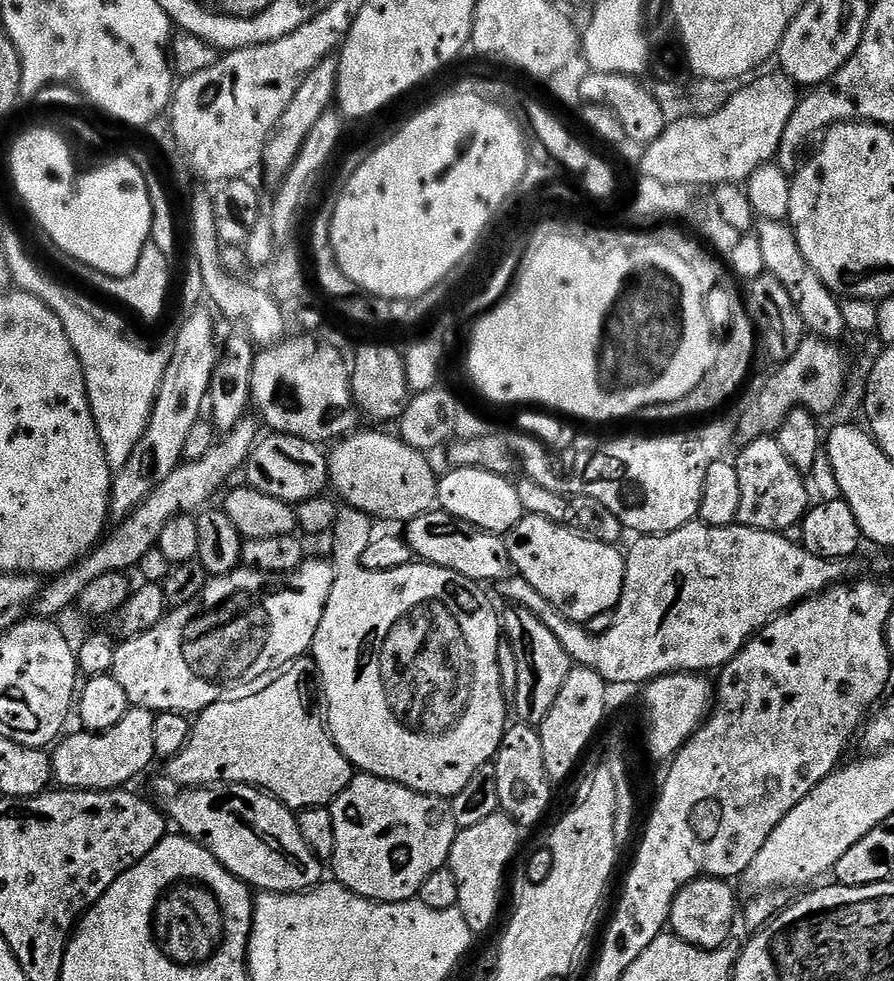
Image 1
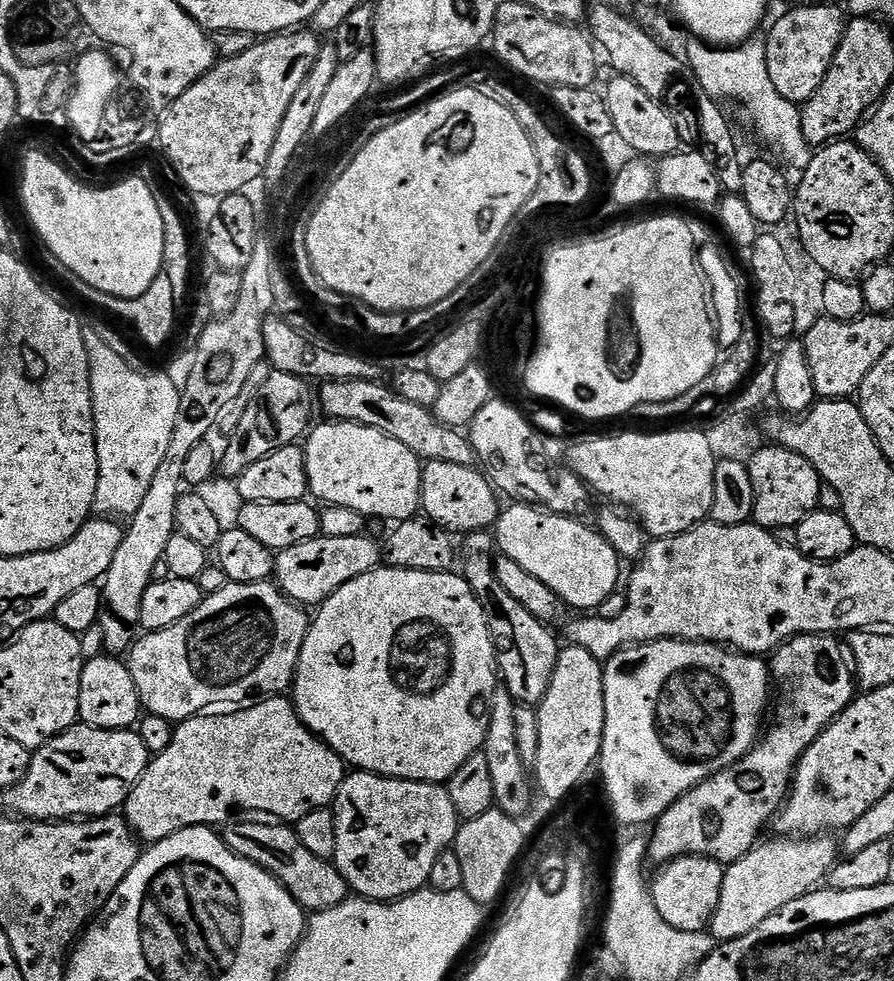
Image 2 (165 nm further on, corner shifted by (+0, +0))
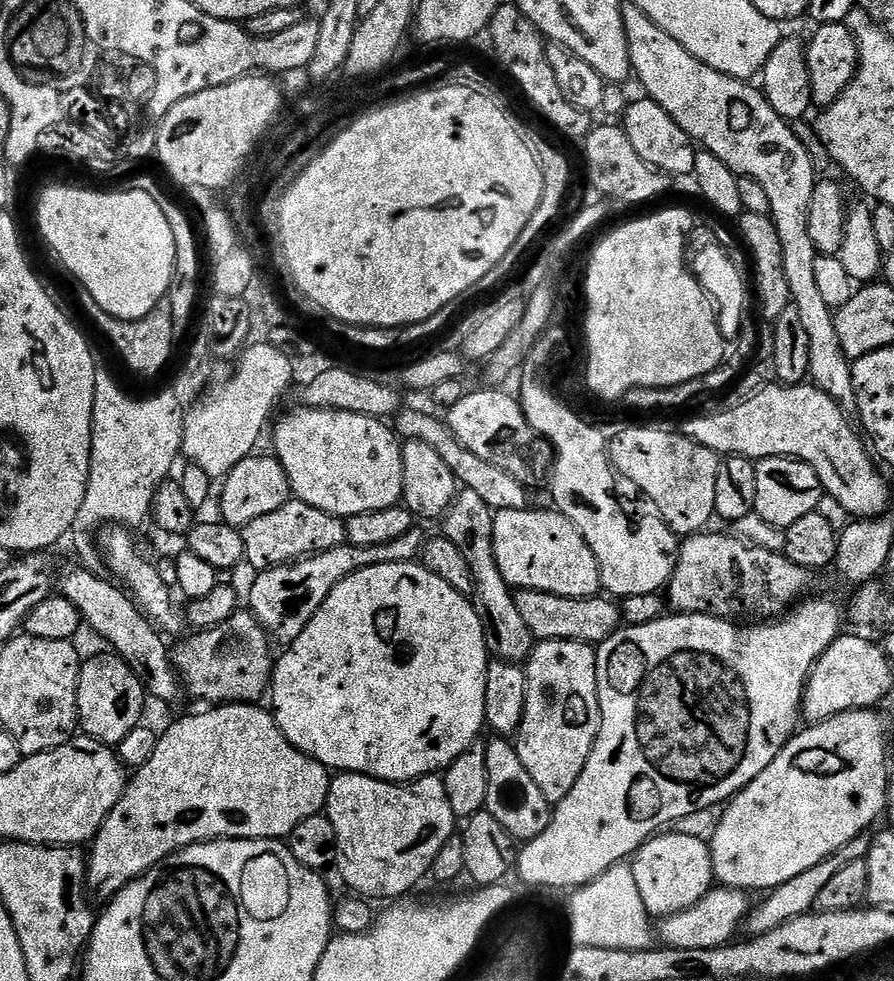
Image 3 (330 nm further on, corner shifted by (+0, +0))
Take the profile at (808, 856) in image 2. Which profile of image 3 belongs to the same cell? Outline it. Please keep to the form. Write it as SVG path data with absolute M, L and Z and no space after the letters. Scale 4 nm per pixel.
M713 887L694 906L682 910L673 916L665 916L658 924L658 940L665 949L678 950L710 950L723 948L733 939L736 931L741 931L750 911L750 899L747 891L738 888Z

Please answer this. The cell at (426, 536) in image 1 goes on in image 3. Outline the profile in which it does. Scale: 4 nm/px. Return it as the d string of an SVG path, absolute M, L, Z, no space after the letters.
M519 589L515 593L518 614L526 618L530 634L541 640L581 640L583 644L598 646L622 627L622 608L612 598L570 598L542 590Z

